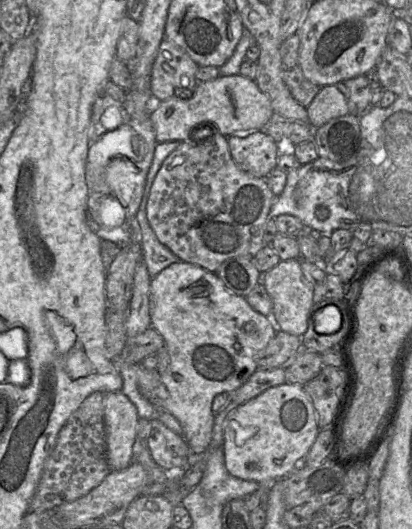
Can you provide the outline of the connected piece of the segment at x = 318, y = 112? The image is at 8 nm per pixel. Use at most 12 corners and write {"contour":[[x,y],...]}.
{"contour":[[325,85],[307,106],[308,123],[318,128],[347,115],[345,96]]}

